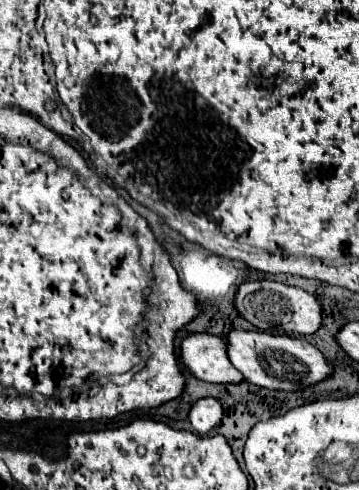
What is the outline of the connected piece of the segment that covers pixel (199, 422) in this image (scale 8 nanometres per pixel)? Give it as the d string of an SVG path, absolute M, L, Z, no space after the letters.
M203 397L191 405L189 421L197 433L205 435L207 431L211 431L221 421L221 415L223 415L221 403L213 397Z

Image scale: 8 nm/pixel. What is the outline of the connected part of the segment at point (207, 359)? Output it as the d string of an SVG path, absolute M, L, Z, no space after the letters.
M189 333L181 341L181 361L197 377L209 383L239 383L243 377L229 363L225 343L207 333Z

